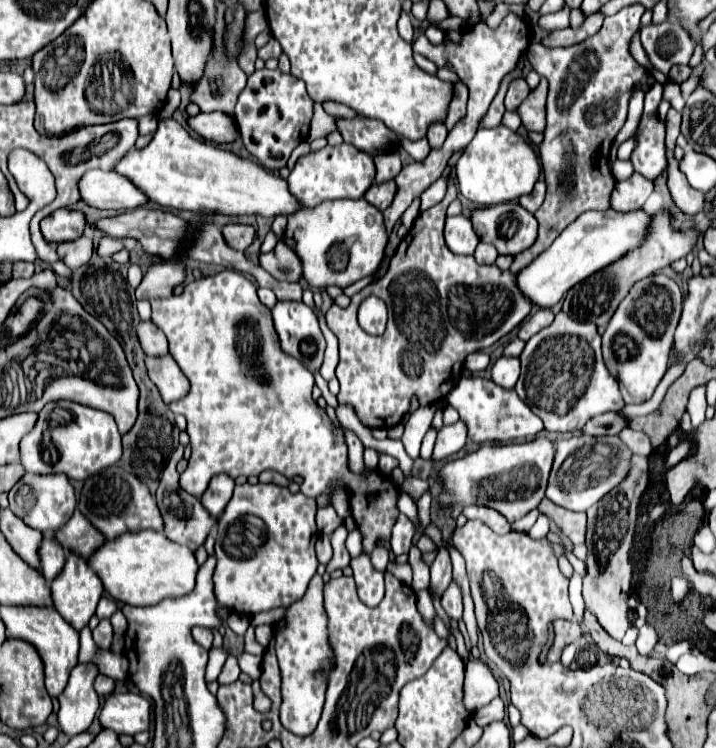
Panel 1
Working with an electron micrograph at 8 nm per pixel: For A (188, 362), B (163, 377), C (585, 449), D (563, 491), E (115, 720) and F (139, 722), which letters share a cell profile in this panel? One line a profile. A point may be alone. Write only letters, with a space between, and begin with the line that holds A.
A
B
C D
E F

